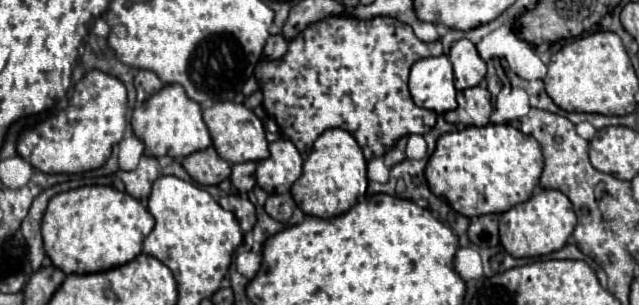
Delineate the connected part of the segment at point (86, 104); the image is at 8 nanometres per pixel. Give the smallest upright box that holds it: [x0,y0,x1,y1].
[18,71,126,173]

